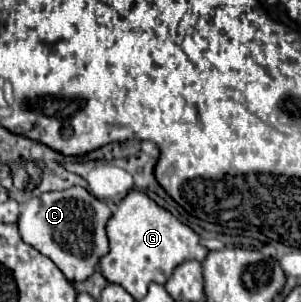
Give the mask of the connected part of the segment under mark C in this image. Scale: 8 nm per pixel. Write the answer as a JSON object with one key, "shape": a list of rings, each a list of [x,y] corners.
{"shape":[[[71,187],[65,191],[49,191],[33,197],[19,215],[21,239],[47,255],[69,281],[89,279],[101,257],[109,251],[105,225],[111,219],[113,209],[109,203],[93,197],[85,187]]]}

